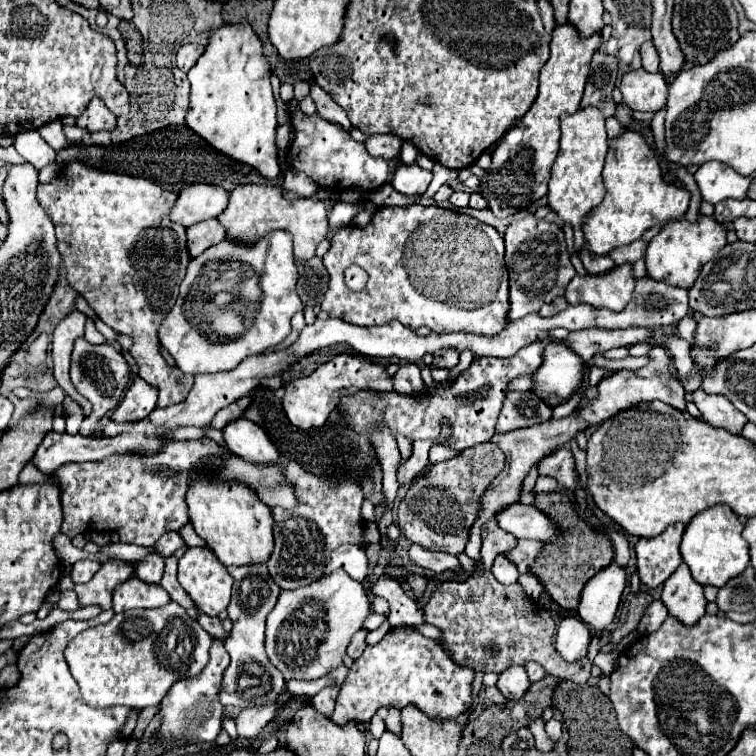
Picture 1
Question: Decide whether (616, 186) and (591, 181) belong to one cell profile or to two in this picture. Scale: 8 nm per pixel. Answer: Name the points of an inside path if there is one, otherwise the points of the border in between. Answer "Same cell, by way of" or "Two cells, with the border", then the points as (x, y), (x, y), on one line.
Two cells, with the border (584, 236), (582, 234), (584, 218), (591, 212), (591, 209), (594, 209), (603, 202), (606, 195), (602, 172), (608, 153), (609, 141)

